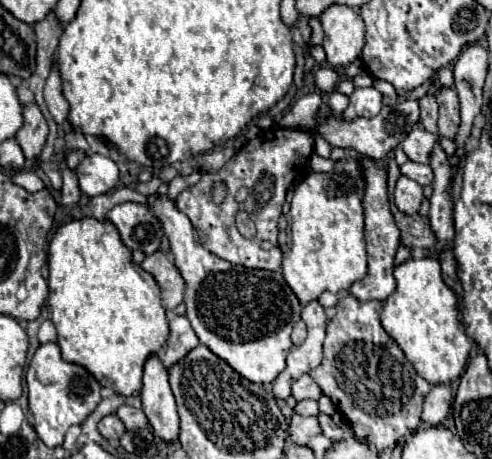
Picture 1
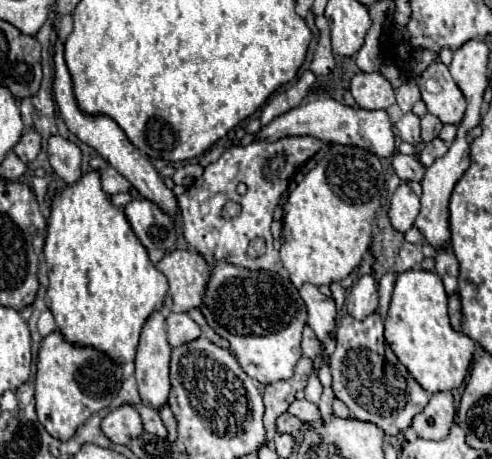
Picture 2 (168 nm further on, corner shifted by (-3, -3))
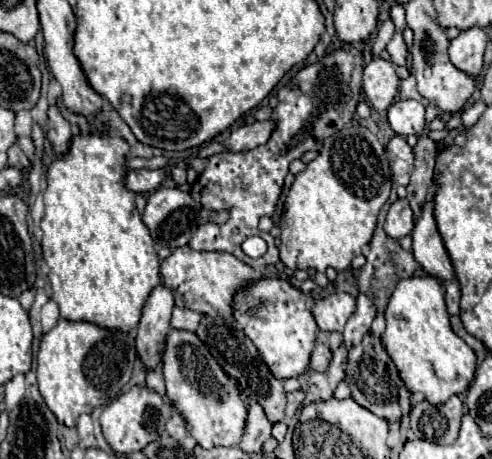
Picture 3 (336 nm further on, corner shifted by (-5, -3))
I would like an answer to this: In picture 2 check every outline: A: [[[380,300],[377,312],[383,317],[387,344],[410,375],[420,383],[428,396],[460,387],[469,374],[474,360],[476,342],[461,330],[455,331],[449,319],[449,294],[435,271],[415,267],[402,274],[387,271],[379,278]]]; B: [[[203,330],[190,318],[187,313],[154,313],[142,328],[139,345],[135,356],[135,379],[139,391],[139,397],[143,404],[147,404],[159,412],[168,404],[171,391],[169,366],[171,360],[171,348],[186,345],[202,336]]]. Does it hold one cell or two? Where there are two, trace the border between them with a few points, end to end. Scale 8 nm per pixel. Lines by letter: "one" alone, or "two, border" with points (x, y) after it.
A: two, border (397, 274), (392, 285), (393, 288), (386, 316), (383, 318)
B: two, border (164, 312), (167, 343), (171, 347)

